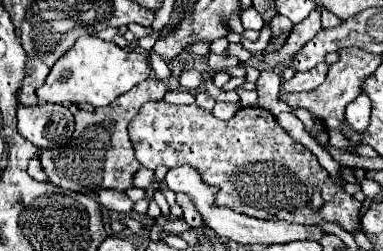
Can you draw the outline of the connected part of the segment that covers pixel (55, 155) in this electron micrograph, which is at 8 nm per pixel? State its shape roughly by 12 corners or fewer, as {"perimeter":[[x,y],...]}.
{"perimeter":[[161,79],[75,115],[69,145],[41,149],[47,179],[95,197],[127,191],[143,165],[127,125]]}

